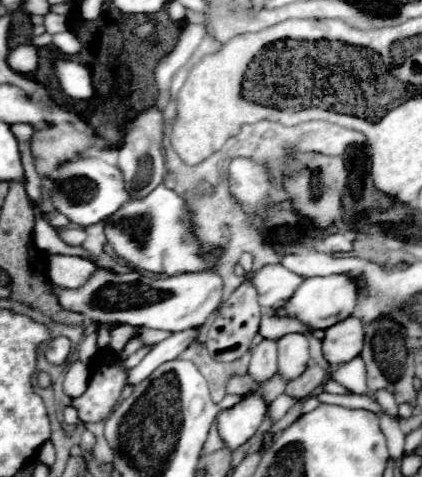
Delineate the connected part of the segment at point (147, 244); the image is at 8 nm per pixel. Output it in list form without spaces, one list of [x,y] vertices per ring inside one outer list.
[[[165,185],[155,187],[155,191],[143,199],[131,199],[123,203],[109,219],[105,219],[105,237],[115,255],[121,257],[131,269],[161,273],[167,277],[209,271],[219,265],[219,259],[225,253],[223,247],[215,247],[211,251],[201,247],[195,235],[193,211],[189,203]]]

